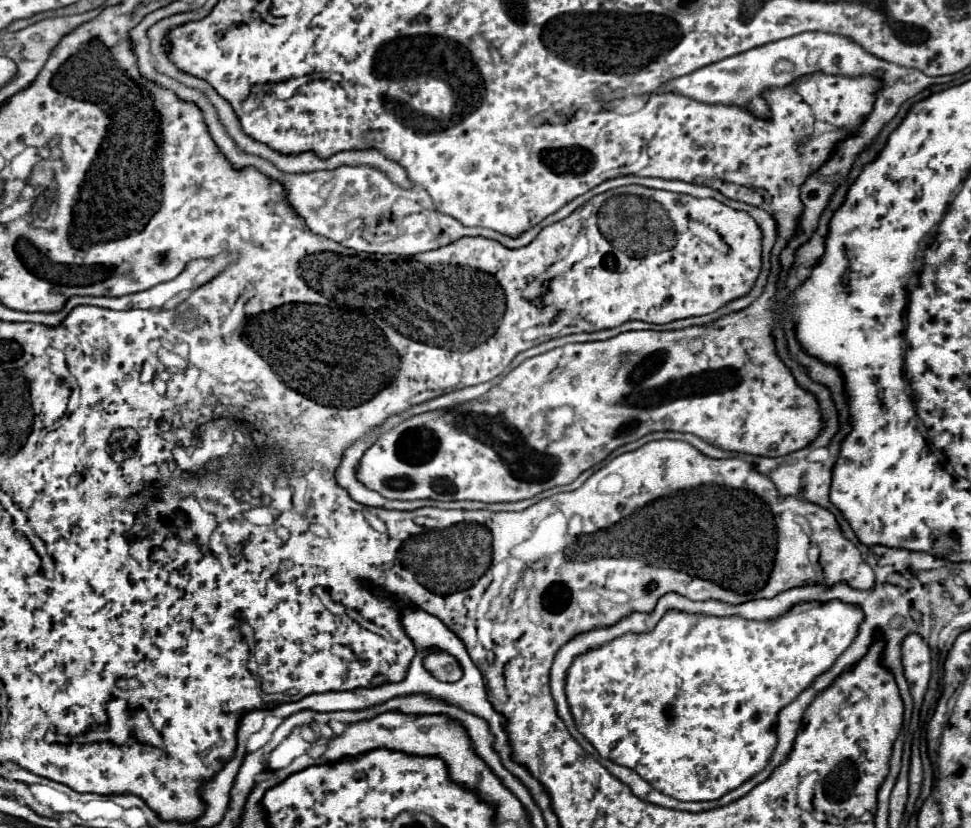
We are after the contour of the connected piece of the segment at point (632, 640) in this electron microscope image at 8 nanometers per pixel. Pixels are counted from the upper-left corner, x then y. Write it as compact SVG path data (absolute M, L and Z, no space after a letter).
M829 601L825 605L821 603L801 603L795 605L787 615L783 615L777 621L747 621L741 617L703 617L703 615L689 615L689 613L679 613L679 611L669 611L665 617L659 621L659 625L651 633L643 635L623 635L597 651L589 651L573 661L573 665L567 671L567 701L575 719L575 725L579 733L599 751L603 759L611 759L619 765L625 765L633 769L637 775L641 775L645 781L651 783L653 789L671 795L681 801L713 801L725 795L727 791L739 787L743 781L751 779L759 771L765 769L777 739L775 739L775 721L777 713L791 703L805 687L811 685L811 681L827 671L835 659L851 645L851 641L857 635L857 625L861 623L863 613L861 609L853 605L845 605L841 601Z

